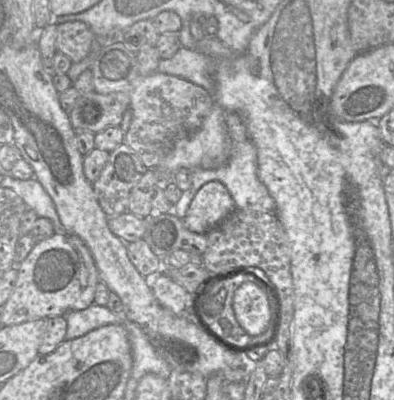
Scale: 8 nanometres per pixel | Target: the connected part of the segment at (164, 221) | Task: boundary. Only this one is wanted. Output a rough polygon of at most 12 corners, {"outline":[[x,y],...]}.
{"outline":[[151,211],[143,240],[158,257],[175,250],[202,255],[206,234],[183,220]]}

